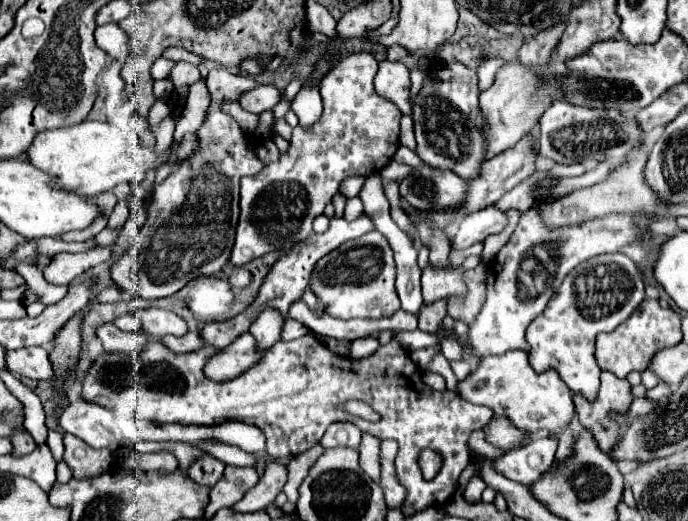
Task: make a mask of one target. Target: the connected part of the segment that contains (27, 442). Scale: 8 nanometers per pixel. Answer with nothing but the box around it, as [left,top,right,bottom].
[9,428,37,456]

